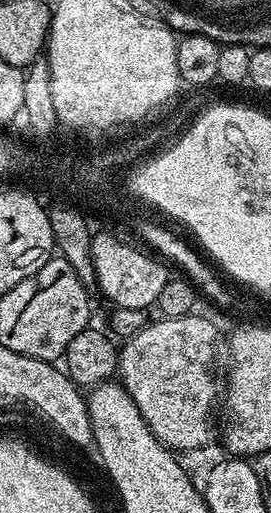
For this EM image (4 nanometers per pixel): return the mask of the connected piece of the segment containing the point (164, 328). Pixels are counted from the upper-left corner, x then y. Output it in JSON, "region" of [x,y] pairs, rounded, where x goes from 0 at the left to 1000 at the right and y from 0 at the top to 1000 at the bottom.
{"region":[[[705,610],[686,616],[661,616],[649,622],[590,618],[579,620],[579,630],[572,626],[554,626],[542,635],[528,637],[491,661],[469,663],[439,678],[435,684],[435,739],[439,745],[472,760],[480,774],[494,782],[494,789],[509,789],[509,805],[524,805],[524,813],[539,821],[539,828],[568,844],[568,852],[590,864],[601,864],[624,879],[638,883],[668,883],[664,879],[738,879],[749,871],[768,871],[782,864],[782,854],[801,854],[804,848],[804,817],[797,817],[782,807],[793,805],[797,776],[801,786],[819,770],[819,723],[797,717],[797,682],[815,682],[819,676],[819,653],[797,647],[797,637],[768,622],[749,622],[734,610]]]}

